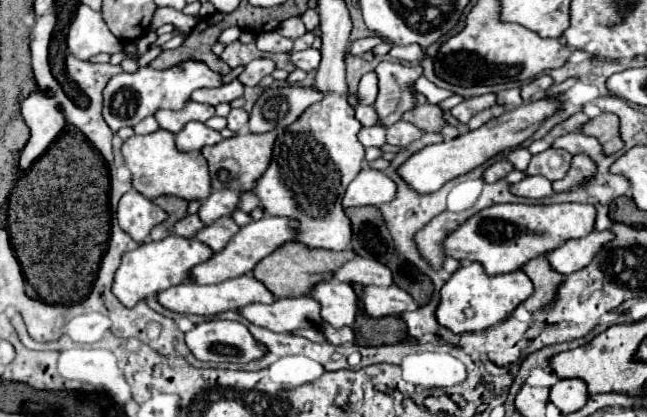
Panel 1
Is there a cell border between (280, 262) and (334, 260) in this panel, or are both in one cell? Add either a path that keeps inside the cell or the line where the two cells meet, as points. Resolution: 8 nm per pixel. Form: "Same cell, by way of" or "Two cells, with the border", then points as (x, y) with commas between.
Same cell, by way of (307, 266)

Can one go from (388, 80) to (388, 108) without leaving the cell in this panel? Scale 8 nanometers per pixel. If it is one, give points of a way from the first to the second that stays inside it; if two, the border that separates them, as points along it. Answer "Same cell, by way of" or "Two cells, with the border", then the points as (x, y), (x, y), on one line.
Same cell, by way of (396, 94)

